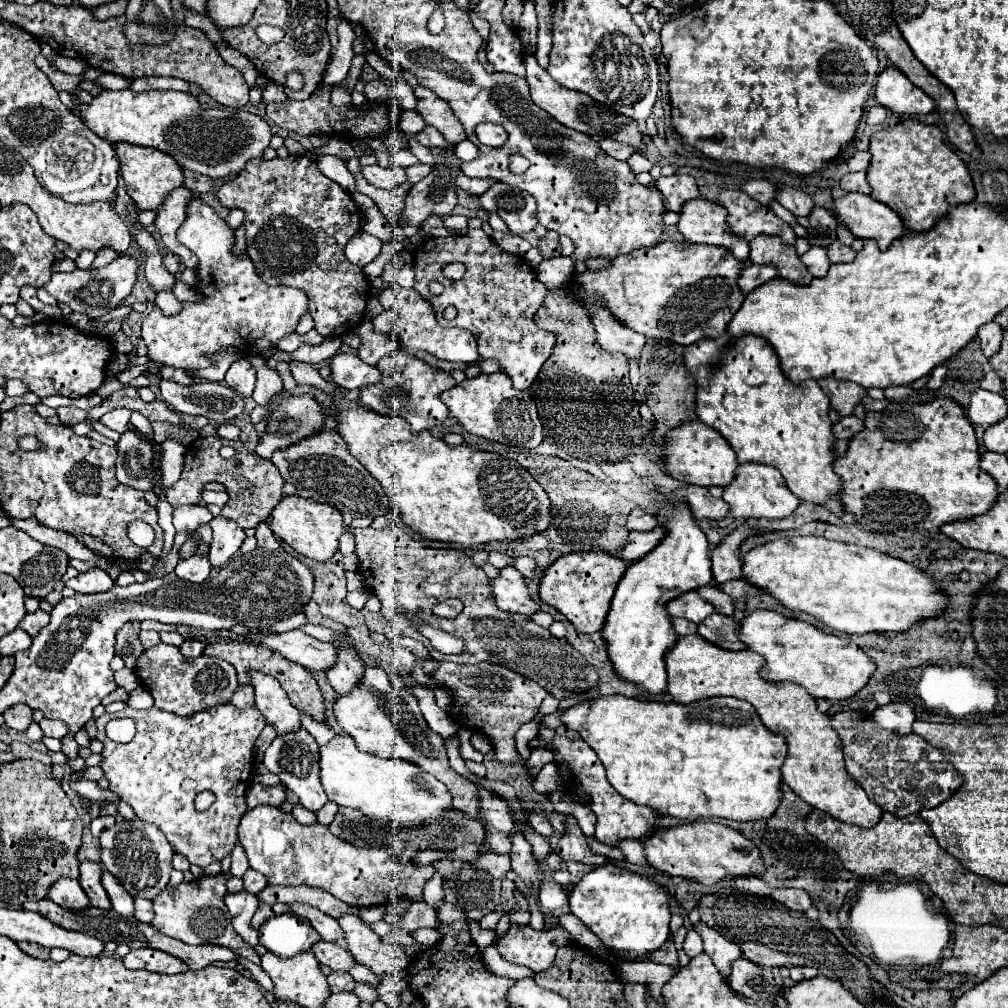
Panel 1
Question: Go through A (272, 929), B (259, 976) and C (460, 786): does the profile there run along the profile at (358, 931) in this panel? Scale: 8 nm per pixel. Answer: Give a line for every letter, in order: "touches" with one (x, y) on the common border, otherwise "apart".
A: apart
B: apart
C: apart

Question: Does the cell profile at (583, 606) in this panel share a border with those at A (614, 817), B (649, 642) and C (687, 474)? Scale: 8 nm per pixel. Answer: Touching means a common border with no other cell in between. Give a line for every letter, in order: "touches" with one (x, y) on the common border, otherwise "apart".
A: apart
B: touches (613, 595)
C: apart

